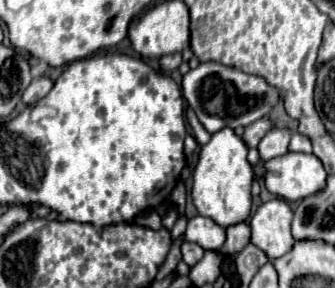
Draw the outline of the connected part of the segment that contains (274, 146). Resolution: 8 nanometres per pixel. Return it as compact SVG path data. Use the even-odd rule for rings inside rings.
M270 129L258 145L260 159L270 161L274 157L284 155L288 151L288 143L290 143L290 131L288 129Z

